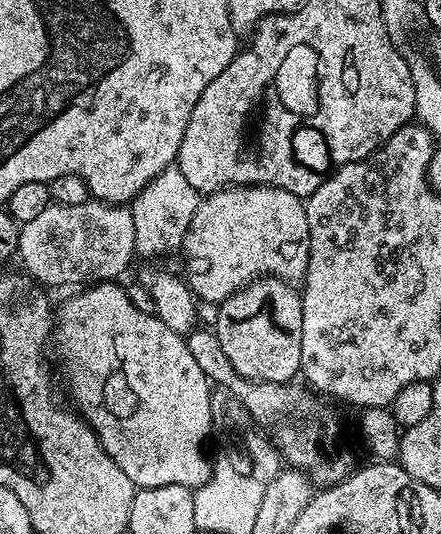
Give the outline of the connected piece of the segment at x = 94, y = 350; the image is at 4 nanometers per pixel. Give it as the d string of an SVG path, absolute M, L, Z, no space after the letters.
M94 282L83 287L74 304L78 307L78 317L66 316L62 321L57 321L56 336L58 332L58 356L66 363L66 384L70 387L70 396L74 399L73 407L79 416L89 424L90 428L98 436L102 443L102 448L128 474L128 478L138 488L155 488L156 486L184 486L188 489L195 489L210 477L210 465L207 457L202 457L202 443L206 440L206 435L212 432L212 410L210 409L210 393L212 385L210 379L200 370L196 358L192 358L188 351L185 339L177 336L160 318L154 315L153 311L137 308L130 301L130 296L121 288L118 282Z

